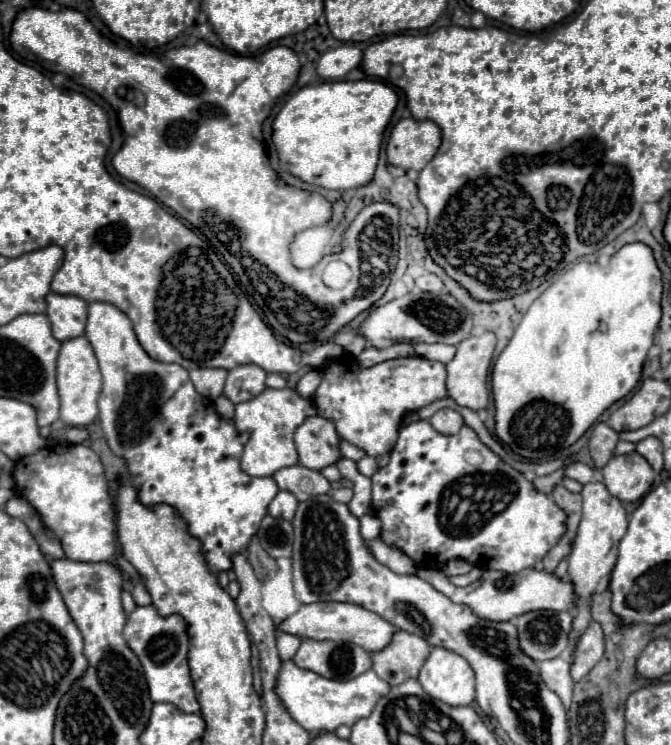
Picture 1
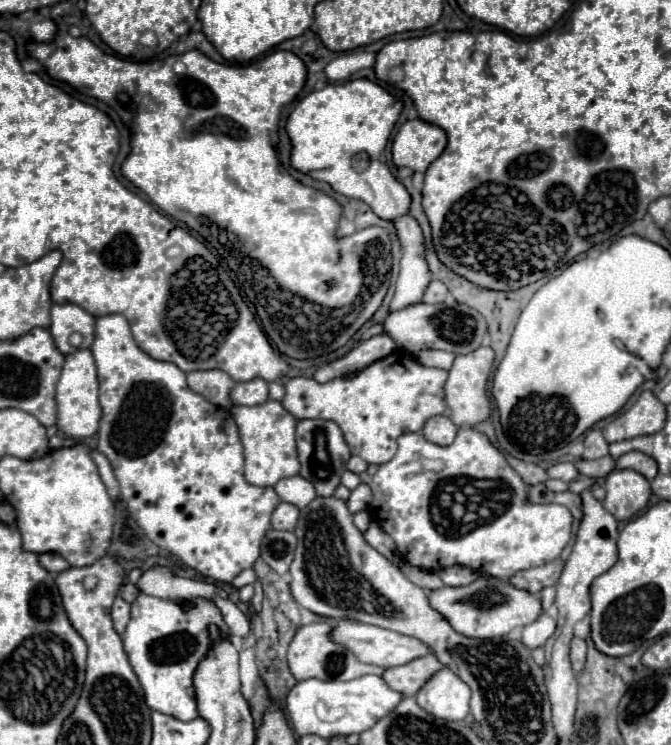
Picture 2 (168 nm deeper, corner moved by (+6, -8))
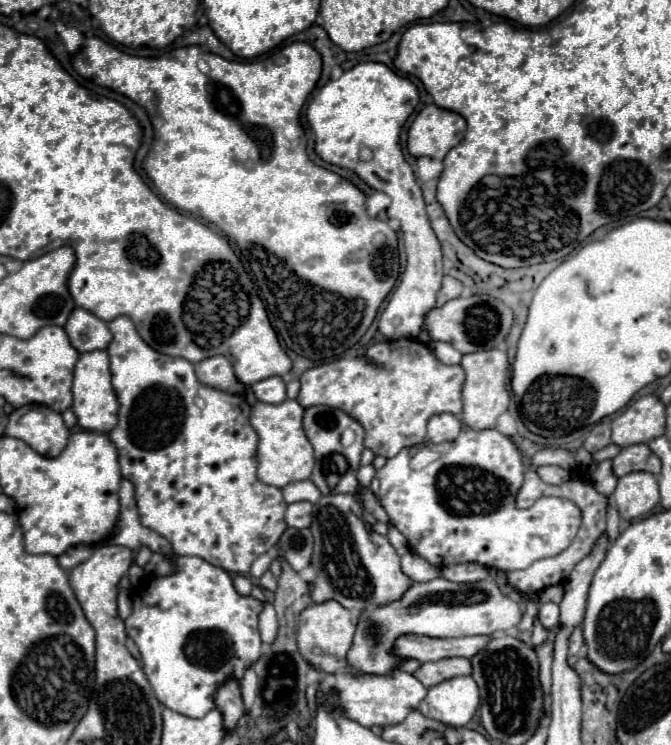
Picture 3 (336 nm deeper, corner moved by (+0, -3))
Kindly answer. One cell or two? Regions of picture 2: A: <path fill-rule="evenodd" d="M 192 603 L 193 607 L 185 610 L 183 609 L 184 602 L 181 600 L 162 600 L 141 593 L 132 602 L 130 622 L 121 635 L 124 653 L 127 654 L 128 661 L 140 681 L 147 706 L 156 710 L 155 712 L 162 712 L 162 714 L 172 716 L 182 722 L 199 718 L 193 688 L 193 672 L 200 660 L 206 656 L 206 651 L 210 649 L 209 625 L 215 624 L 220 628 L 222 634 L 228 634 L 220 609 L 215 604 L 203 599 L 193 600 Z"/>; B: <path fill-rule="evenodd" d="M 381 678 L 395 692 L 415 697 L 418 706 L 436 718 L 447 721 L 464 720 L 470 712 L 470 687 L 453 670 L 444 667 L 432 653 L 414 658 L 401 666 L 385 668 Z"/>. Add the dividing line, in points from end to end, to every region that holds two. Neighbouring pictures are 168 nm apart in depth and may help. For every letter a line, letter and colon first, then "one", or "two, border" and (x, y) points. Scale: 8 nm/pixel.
A: one
B: two, border (444, 667), (436, 671), (417, 690), (415, 696)

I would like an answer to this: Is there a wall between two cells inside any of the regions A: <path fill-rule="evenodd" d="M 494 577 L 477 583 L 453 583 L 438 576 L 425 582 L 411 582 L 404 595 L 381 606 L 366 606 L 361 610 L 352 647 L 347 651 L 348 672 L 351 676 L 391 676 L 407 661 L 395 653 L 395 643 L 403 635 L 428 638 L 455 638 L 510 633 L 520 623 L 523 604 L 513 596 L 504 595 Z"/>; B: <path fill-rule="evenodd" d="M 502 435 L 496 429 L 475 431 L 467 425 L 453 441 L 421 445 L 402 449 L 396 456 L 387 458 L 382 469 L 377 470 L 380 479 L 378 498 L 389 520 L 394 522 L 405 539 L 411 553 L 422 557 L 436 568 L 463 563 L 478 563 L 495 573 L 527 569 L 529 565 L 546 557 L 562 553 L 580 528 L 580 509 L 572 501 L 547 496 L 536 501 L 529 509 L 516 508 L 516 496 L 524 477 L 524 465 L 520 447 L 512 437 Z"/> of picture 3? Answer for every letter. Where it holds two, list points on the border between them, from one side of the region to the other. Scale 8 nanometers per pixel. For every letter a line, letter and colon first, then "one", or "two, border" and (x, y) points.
A: one
B: one

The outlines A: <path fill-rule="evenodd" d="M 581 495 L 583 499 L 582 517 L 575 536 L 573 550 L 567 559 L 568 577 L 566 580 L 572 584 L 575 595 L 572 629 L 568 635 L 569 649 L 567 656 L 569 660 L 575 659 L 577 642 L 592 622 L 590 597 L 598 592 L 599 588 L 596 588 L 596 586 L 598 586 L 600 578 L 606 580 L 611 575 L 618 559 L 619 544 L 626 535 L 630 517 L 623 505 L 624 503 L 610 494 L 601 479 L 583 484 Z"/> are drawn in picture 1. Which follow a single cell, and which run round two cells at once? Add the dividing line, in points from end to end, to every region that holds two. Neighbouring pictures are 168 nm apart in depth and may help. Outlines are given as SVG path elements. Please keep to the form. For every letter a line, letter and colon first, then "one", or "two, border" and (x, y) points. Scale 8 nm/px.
A: one

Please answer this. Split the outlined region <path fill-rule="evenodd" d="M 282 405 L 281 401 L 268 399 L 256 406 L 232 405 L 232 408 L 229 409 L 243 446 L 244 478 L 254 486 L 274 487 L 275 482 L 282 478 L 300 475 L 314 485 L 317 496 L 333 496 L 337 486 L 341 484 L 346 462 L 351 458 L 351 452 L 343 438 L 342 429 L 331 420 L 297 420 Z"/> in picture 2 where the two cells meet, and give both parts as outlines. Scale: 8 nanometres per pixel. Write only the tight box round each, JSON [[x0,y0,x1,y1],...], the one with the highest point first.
[[229,399,301,487],[295,419,351,497]]

